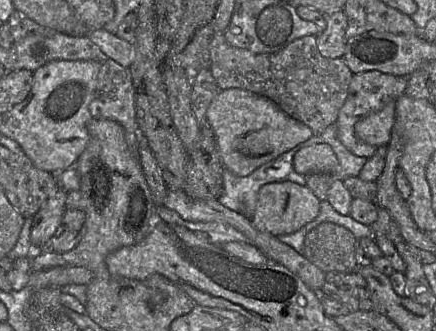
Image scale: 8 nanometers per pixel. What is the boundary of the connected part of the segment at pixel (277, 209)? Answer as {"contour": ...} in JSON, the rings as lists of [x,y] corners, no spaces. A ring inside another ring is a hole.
{"contour":[[[274,182],[263,185],[257,196],[252,224],[262,232],[276,237],[294,233],[314,220],[320,212],[320,200],[306,186],[291,182]]]}

